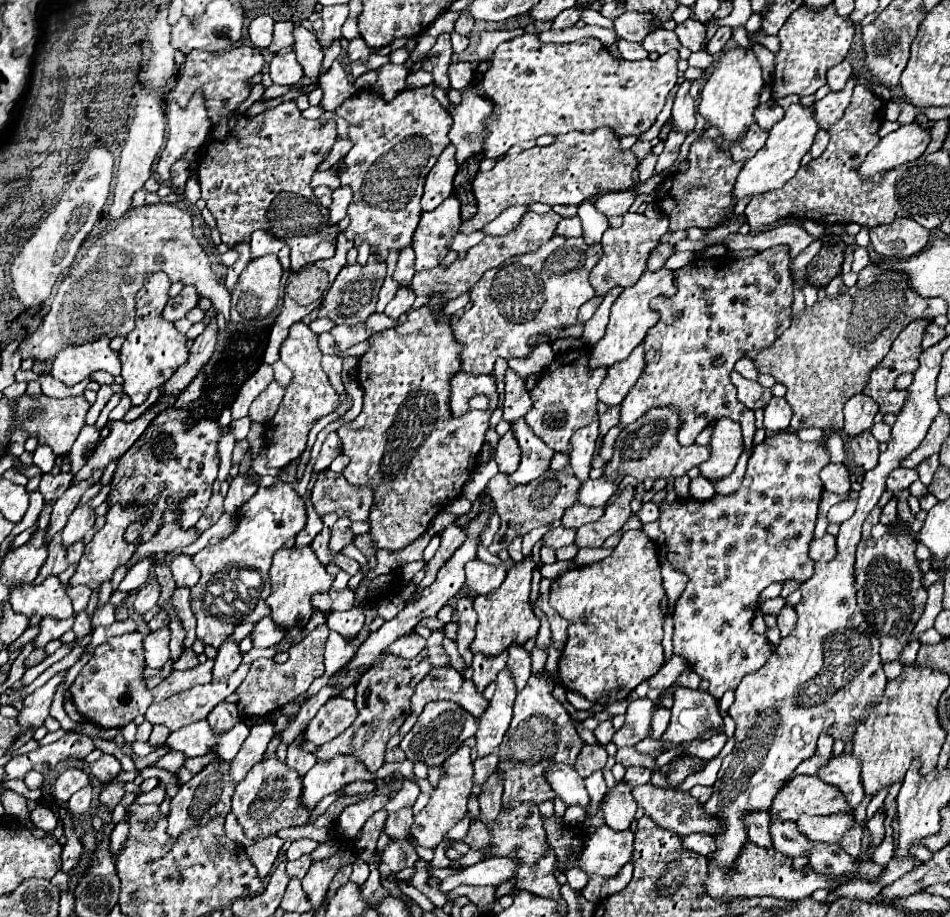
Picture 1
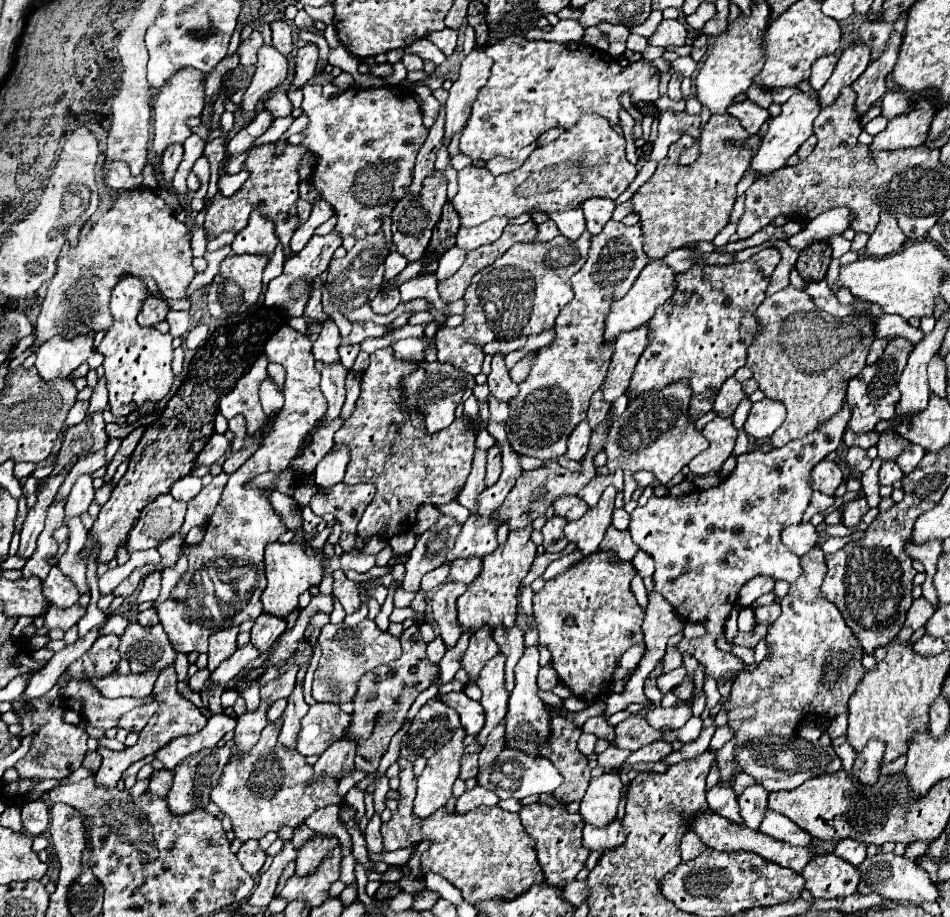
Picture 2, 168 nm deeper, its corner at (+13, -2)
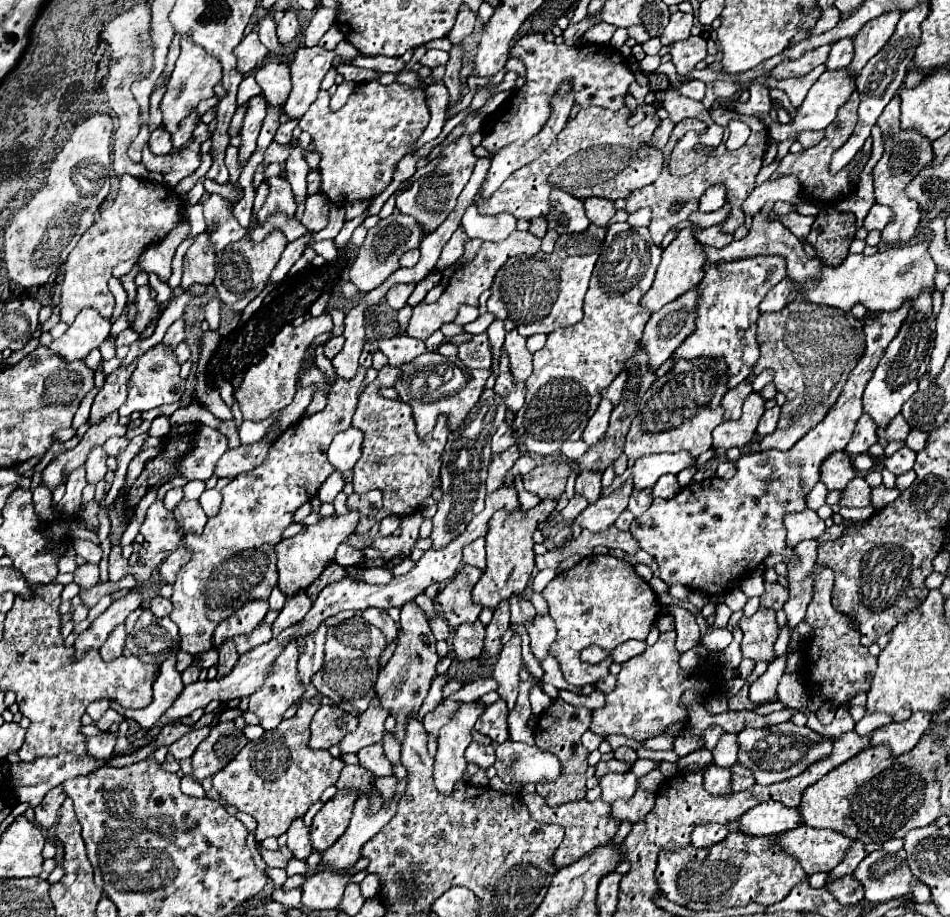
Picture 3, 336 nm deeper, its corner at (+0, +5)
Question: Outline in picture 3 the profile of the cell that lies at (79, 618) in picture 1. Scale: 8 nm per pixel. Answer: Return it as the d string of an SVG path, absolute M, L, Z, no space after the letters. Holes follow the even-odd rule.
M78 539L74 542L76 555L87 559L88 563L98 564L103 556L103 551L100 546L89 540Z

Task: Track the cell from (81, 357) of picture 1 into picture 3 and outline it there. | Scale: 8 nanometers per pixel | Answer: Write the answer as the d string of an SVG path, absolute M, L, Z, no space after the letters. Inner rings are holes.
M84 309L78 313L76 321L68 327L68 331L50 343L50 349L58 353L64 361L86 359L88 353L104 343L110 335L110 321L104 319L94 309Z

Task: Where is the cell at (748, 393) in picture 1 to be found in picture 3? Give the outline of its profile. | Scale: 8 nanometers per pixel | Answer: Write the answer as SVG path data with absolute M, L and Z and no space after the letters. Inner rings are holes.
M742 381L740 385L736 385L734 389L728 389L728 393L722 399L722 407L724 407L724 419L738 419L740 417L740 409L742 403L746 401L746 397L752 393L752 383L750 381Z

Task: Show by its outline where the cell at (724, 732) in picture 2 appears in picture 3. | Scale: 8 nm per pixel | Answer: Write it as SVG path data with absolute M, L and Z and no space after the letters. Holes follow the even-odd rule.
M785 708L780 711L774 711L765 716L765 720L769 725L775 725L781 722L786 722L791 719L792 710L790 711L789 708Z

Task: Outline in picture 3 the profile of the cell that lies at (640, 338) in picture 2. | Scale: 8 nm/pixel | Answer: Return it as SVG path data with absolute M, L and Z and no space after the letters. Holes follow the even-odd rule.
M690 289L688 293L680 295L678 299L650 315L642 339L638 343L640 349L644 349L648 355L650 371L658 369L674 353L674 349L680 347L680 343L692 333L696 299L696 289Z

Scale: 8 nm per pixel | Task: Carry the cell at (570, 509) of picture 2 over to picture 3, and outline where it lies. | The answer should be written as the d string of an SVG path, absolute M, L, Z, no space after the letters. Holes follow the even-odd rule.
M580 473L576 477L576 493L586 497L588 503L596 503L600 499L600 473Z

